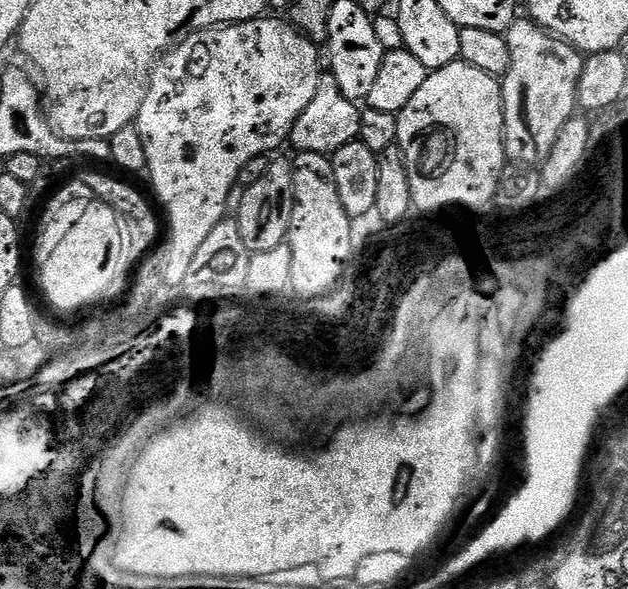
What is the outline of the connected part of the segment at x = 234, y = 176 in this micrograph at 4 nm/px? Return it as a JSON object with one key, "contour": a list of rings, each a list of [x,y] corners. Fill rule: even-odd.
{"contour":[[[262,17],[260,19],[252,19],[251,21],[247,21],[246,23],[226,23],[219,27],[208,27],[206,31],[194,31],[192,35],[184,36],[176,45],[169,48],[168,51],[165,52],[164,55],[161,56],[160,59],[157,60],[156,63],[153,64],[148,76],[147,76],[147,86],[145,88],[145,100],[143,101],[143,105],[141,106],[141,112],[137,114],[137,118],[135,120],[135,126],[137,128],[137,132],[141,134],[143,137],[143,149],[147,153],[147,161],[145,162],[147,168],[147,176],[149,175],[149,179],[153,182],[153,191],[155,194],[161,198],[161,203],[165,206],[165,211],[169,214],[169,231],[173,235],[194,235],[194,240],[200,241],[207,237],[207,233],[211,233],[211,229],[215,229],[215,225],[219,225],[222,219],[226,218],[225,206],[227,205],[227,197],[231,192],[233,186],[240,180],[241,170],[243,169],[243,165],[247,165],[247,161],[251,161],[255,157],[259,157],[260,155],[269,155],[273,153],[273,150],[276,147],[285,147],[289,134],[291,133],[291,129],[295,125],[295,121],[299,121],[299,113],[303,113],[303,109],[307,109],[307,105],[311,105],[311,97],[315,97],[315,93],[319,89],[319,85],[321,84],[321,77],[323,74],[323,62],[320,59],[319,47],[318,44],[312,43],[307,36],[302,35],[300,31],[297,30],[296,27],[293,26],[292,22],[283,20],[281,17],[273,17],[277,19],[269,19],[270,17]]]}

